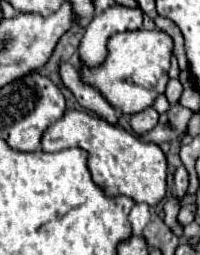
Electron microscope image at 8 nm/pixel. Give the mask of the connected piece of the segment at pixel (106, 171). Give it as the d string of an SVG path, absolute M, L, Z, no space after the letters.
M66 111L58 123L50 125L42 137L44 151L60 151L66 147L80 147L88 151L88 167L92 179L110 195L126 195L134 203L158 205L166 197L166 157L156 143L144 143L120 125L88 115L84 111Z

